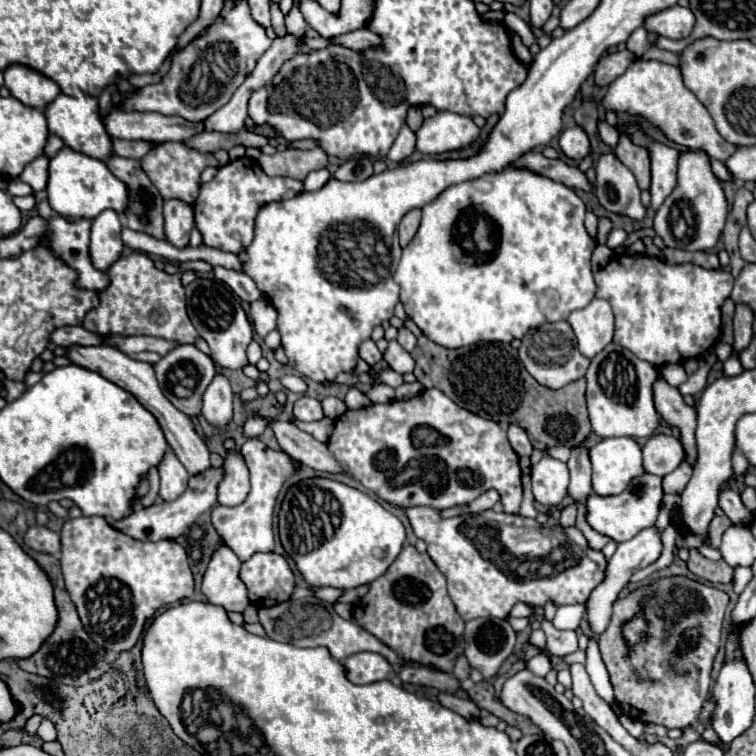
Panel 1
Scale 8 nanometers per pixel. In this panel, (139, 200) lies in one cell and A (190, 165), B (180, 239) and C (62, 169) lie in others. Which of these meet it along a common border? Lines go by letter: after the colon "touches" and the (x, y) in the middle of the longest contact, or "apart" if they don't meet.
A: touches (151, 181)
B: touches (162, 220)
C: touches (123, 183)

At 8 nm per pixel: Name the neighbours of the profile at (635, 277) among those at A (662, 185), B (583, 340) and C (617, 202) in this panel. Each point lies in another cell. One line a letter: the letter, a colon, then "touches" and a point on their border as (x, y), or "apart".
A: apart
B: touches (612, 314)
C: apart

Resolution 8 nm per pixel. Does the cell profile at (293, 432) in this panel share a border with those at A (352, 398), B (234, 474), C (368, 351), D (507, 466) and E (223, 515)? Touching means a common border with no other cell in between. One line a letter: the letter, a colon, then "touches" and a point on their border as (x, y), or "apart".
A: apart
B: apart
C: apart
D: touches (334, 457)
E: touches (288, 455)

